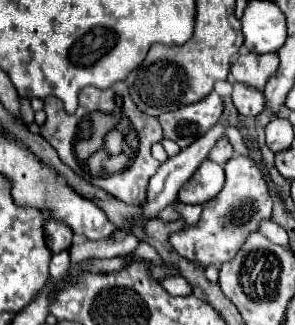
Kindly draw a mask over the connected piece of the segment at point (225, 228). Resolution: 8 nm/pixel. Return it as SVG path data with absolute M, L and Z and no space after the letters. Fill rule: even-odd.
M233 156L231 160L227 160L225 178L227 180L223 190L203 206L201 218L195 224L183 226L169 236L173 250L179 256L189 258L189 262L203 270L209 266L223 266L223 262L229 262L237 254L237 250L241 250L249 234L257 232L259 224L271 218L273 198L269 194L269 186L259 166L251 156Z

